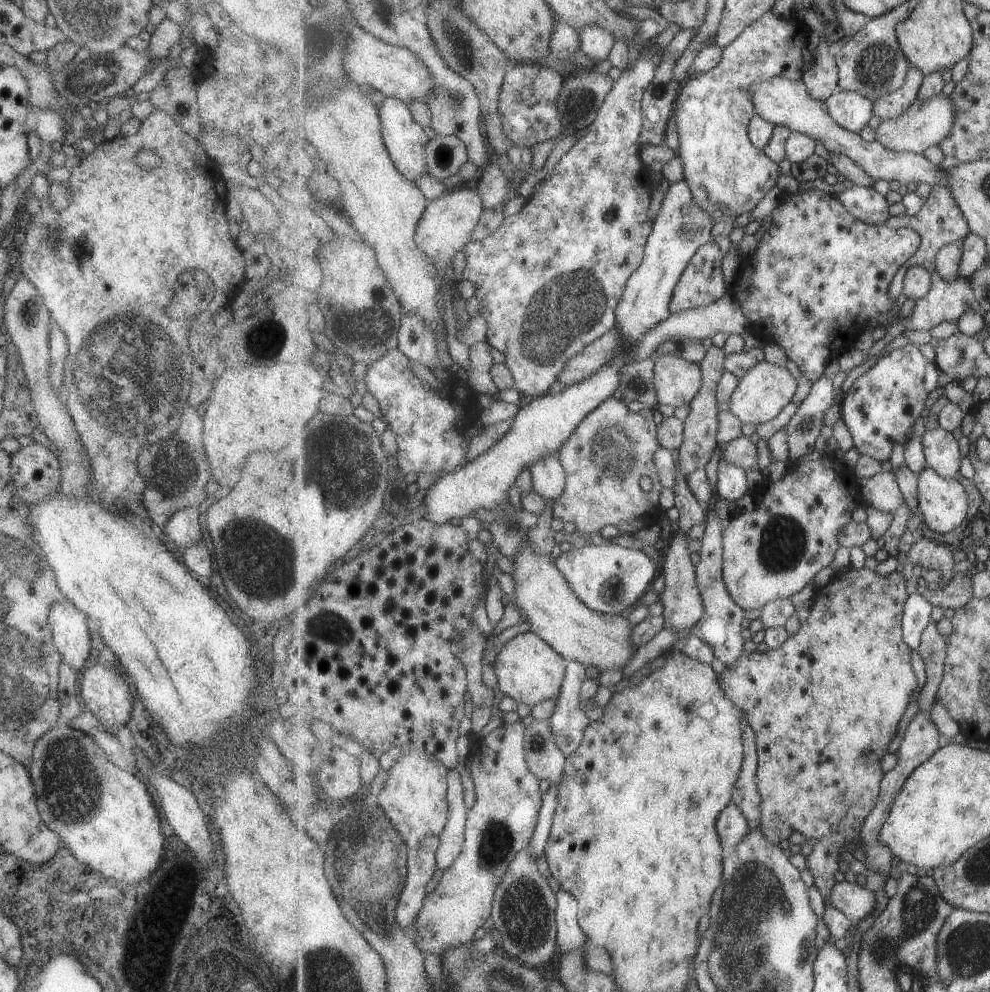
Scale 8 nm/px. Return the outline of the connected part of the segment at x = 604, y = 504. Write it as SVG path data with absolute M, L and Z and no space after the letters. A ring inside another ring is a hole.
M618 395L609 397L575 430L574 436L562 446L558 457L567 471L565 492L553 502L553 518L563 522L572 522L581 534L600 531L607 525L615 525L621 532L634 534L641 528L656 524L664 510L659 505L659 494L664 484L660 478L658 466L654 458L661 448L657 440L657 424L653 418L653 410L645 408L639 412L632 411L627 402ZM648 476L653 487L645 492L641 488L641 478Z

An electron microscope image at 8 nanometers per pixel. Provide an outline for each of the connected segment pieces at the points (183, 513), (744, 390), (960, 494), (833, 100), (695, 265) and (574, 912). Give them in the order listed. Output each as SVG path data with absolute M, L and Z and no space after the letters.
M197 505L174 512L161 531L177 546L178 550L187 548L193 543L203 542L199 529L199 512Z
M765 360L753 366L739 381L730 396L729 407L732 414L741 422L760 425L773 420L787 404L793 401L798 386L798 379L786 367L774 365Z
M927 467L918 480L923 520L938 533L948 533L965 522L969 512L968 492L956 478L946 479Z
M853 91L833 93L827 100L829 114L847 130L861 132L873 118L874 102Z
M714 242L699 248L674 290L670 302L672 313L705 307L727 294L725 276L721 270L723 256L721 248Z
M563 888L556 895L558 896L558 907L556 910L558 946L561 954L563 954L590 942L578 917L580 906L577 897Z

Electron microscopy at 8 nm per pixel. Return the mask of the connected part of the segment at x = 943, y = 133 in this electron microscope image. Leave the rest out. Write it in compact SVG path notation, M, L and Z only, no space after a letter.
M940 94L924 103L917 100L901 117L882 121L875 130L875 140L892 151L900 153L911 151L923 154L927 148L938 145L951 132L951 129L954 127L956 112L957 110L951 95L945 98L943 94Z

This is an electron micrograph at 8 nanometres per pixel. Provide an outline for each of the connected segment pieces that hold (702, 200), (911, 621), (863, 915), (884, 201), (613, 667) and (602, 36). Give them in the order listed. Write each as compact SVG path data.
M793 10L790 11L789 17L778 18L769 11L748 26L729 46L722 48L721 61L714 69L685 81L676 100L675 124L679 136L677 154L684 162L684 179L691 187L695 202L711 215L715 223L727 216L736 217L751 212L779 180L779 164L771 160L764 149L751 142L750 122L756 113L753 94L748 88L755 81L766 81L773 77L802 80L807 64L803 58L803 48L806 48L810 30L803 20L793 16Z
M922 590L913 593L907 600L904 613L904 638L912 649L918 649L922 643L922 636L931 622L931 610L934 604L926 599Z
M843 881L834 886L834 892L830 896L830 906L844 912L857 924L876 912L878 898L875 892L857 885L857 883L850 884Z
M819 183L829 192L835 193L837 198L845 204L847 210L855 215L860 221L868 225L884 225L892 216L890 213L890 202L886 196L879 194L873 187L855 185L847 190L841 190L836 185L832 188Z
M529 543L525 551L511 560L515 580L512 600L524 610L530 624L529 630L550 643L568 661L579 661L586 667L615 672L623 670L631 662L637 652L633 644L634 629L638 629L638 626L628 619L626 613L608 615L591 610L571 590L570 582L556 562L550 556L537 556Z
M587 25L580 33L580 50L600 67L609 65L608 58L616 38L611 31L597 25Z

